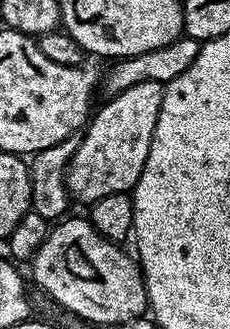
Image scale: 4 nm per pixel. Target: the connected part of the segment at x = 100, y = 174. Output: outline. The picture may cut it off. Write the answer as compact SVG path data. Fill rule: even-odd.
M154 81L135 83L135 87L127 87L127 91L108 98L106 105L92 114L65 177L74 202L92 203L103 199L103 195L129 193L137 186L139 175L147 165L164 94L165 86Z

